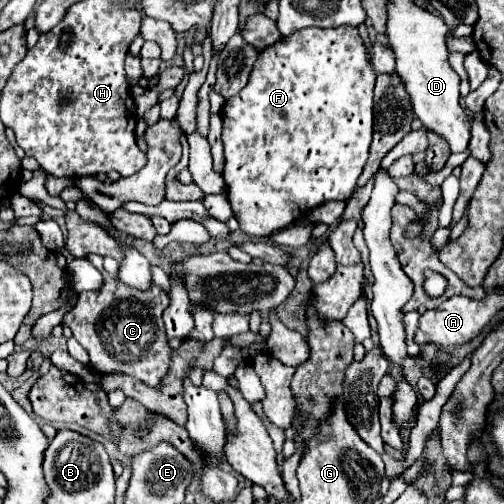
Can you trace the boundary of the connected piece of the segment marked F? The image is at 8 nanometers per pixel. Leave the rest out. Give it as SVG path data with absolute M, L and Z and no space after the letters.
M340 26L340 28L304 28L298 34L286 36L276 46L270 46L260 52L260 58L256 60L256 66L252 68L248 84L226 104L222 106L222 120L224 120L224 130L222 130L222 142L224 142L224 182L226 182L226 192L228 200L234 210L234 218L240 224L240 230L252 238L268 238L274 230L288 228L308 216L308 212L316 206L322 206L324 202L330 200L348 200L352 192L356 190L356 182L364 170L364 164L368 160L368 150L372 142L372 102L374 102L374 82L376 82L376 72L372 70L372 64L366 58L366 48L362 38L358 36L358 30L352 30L350 26Z

